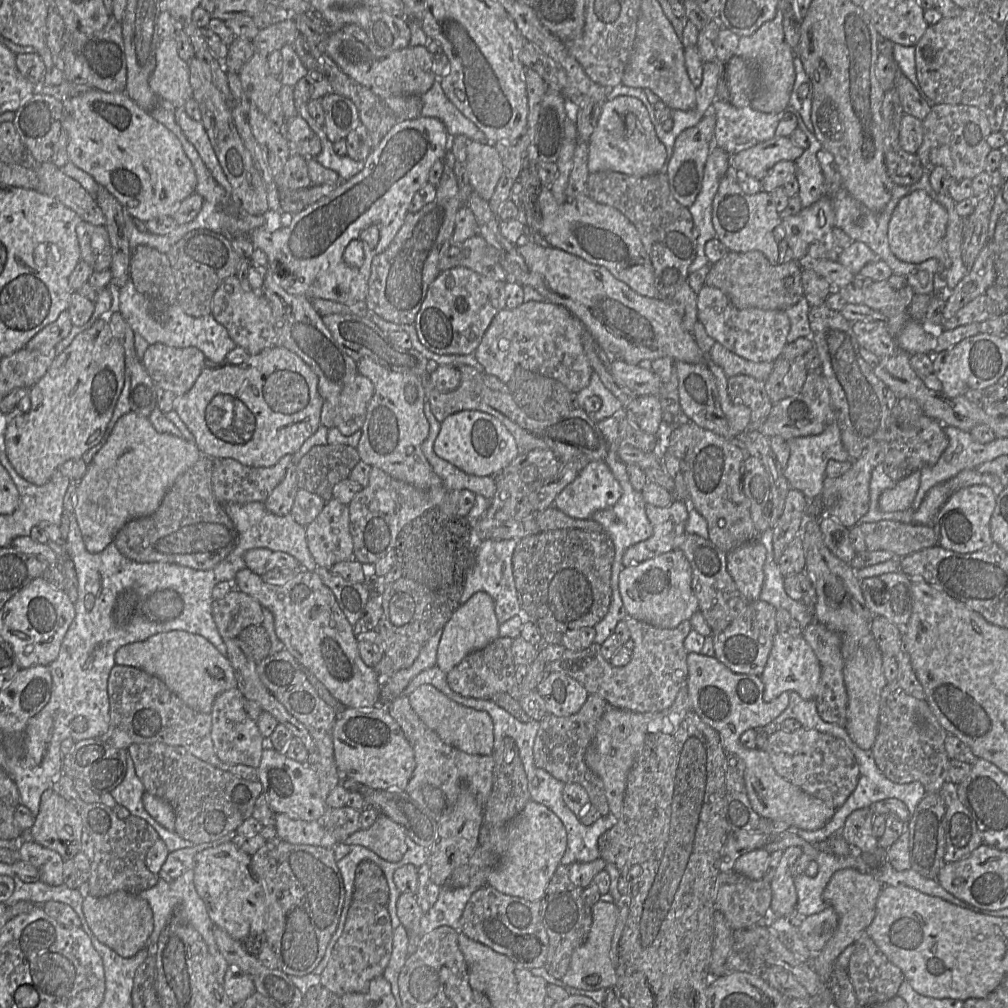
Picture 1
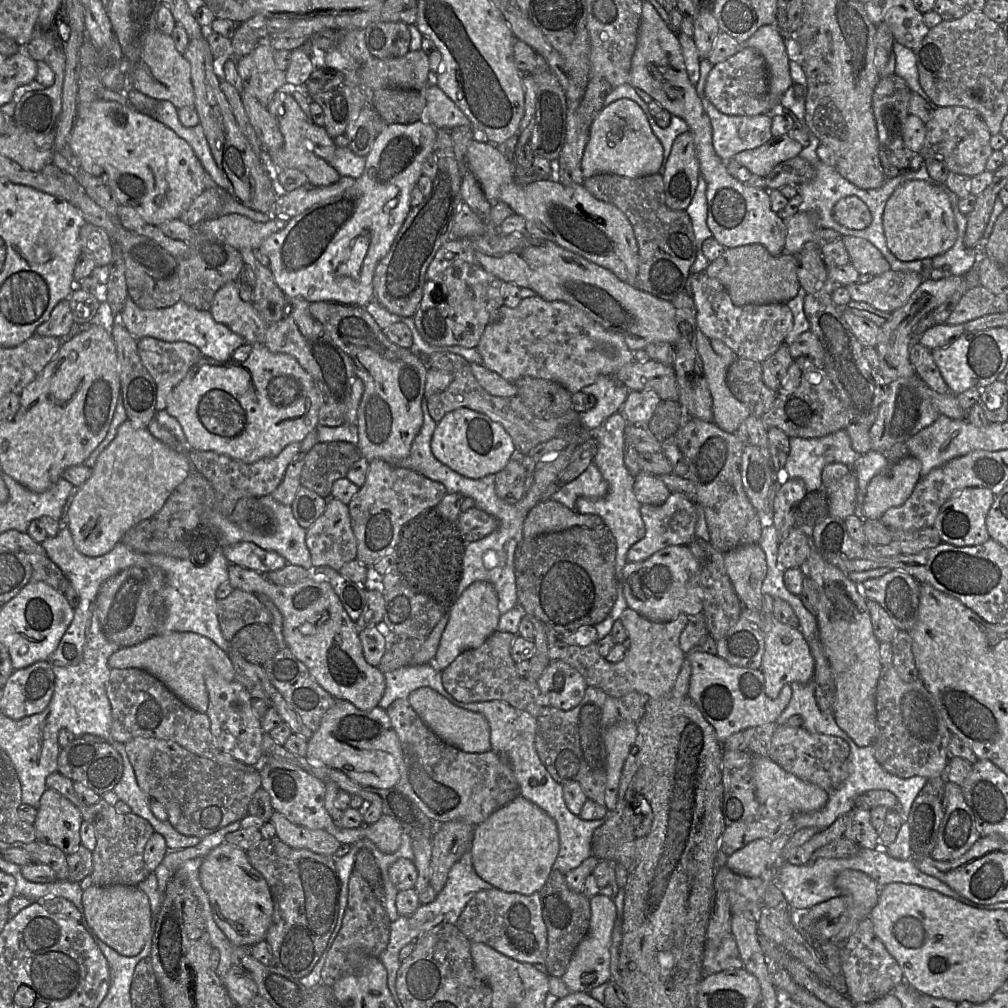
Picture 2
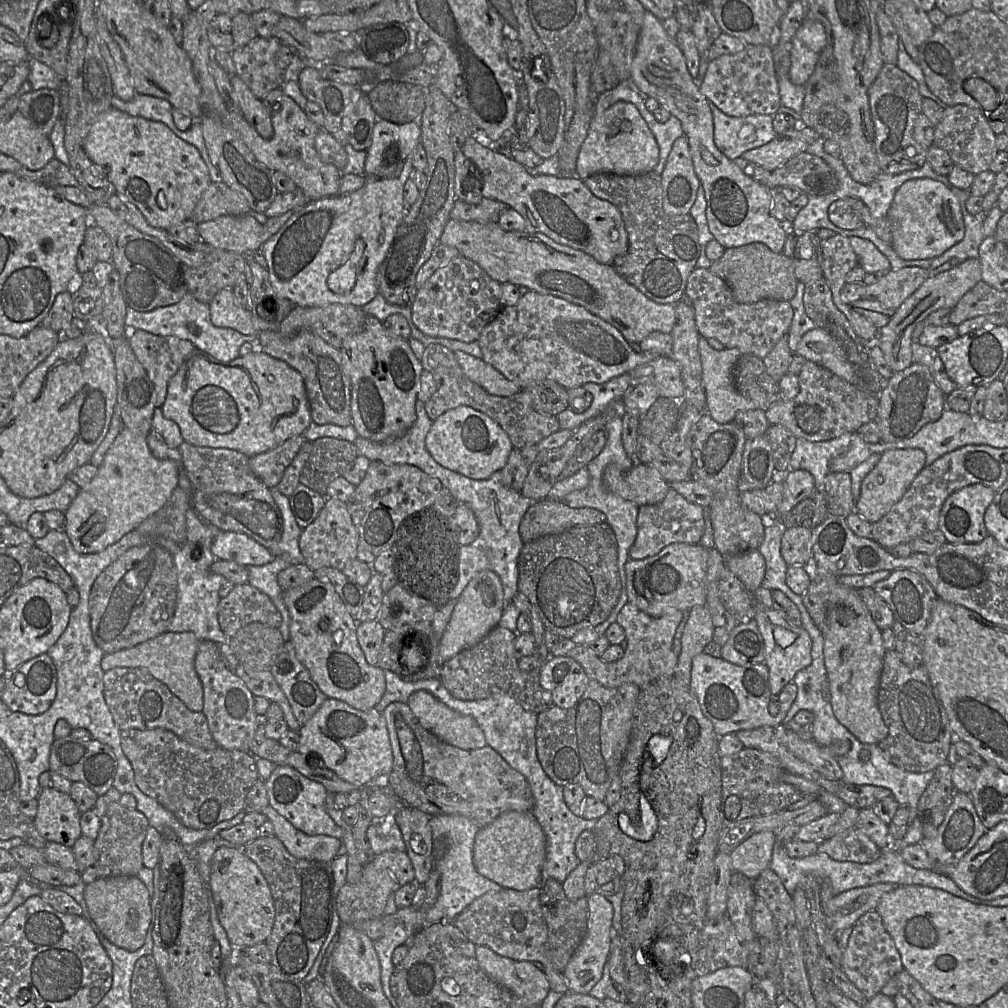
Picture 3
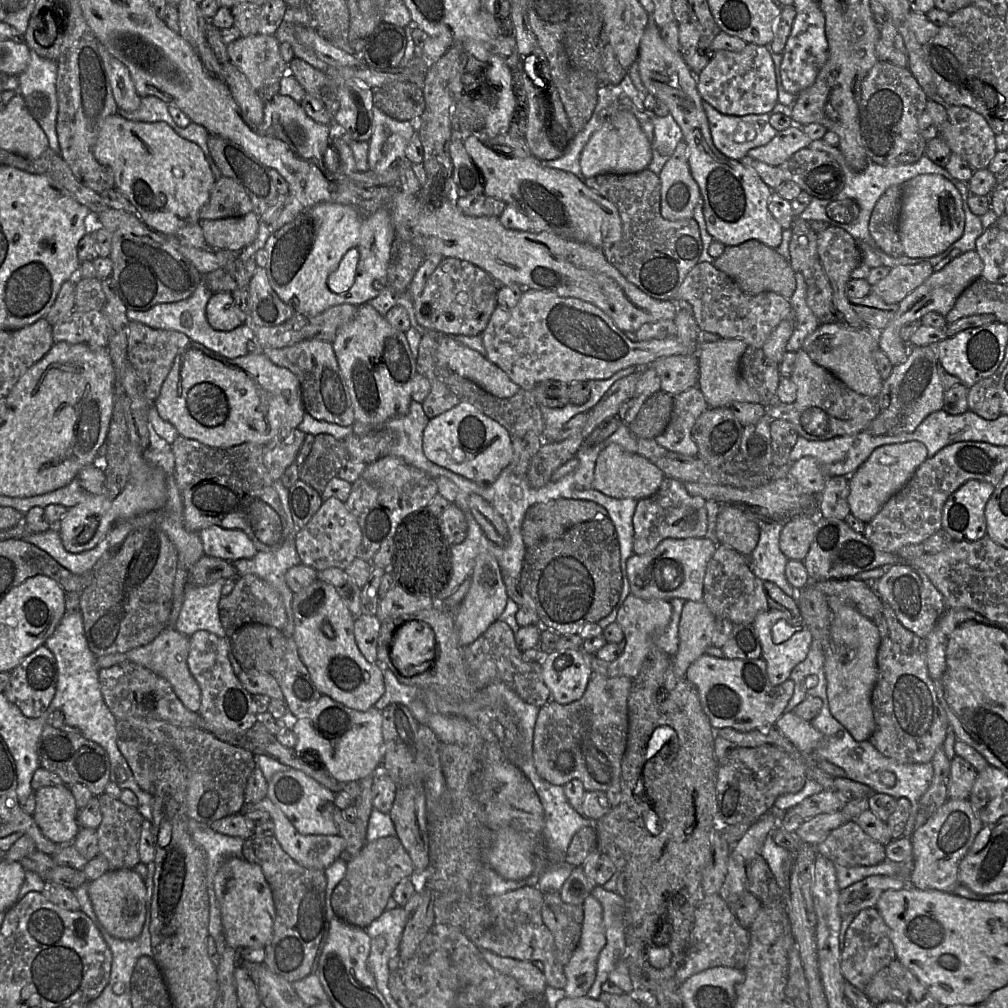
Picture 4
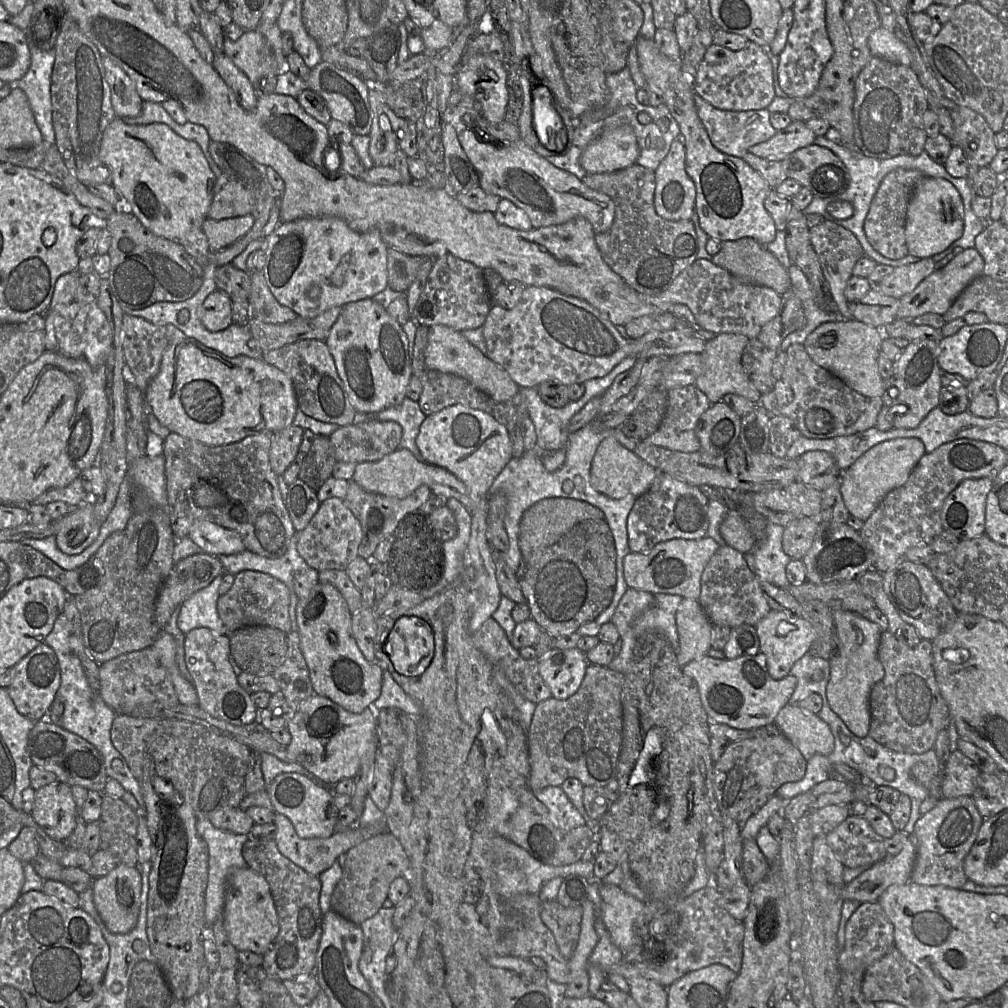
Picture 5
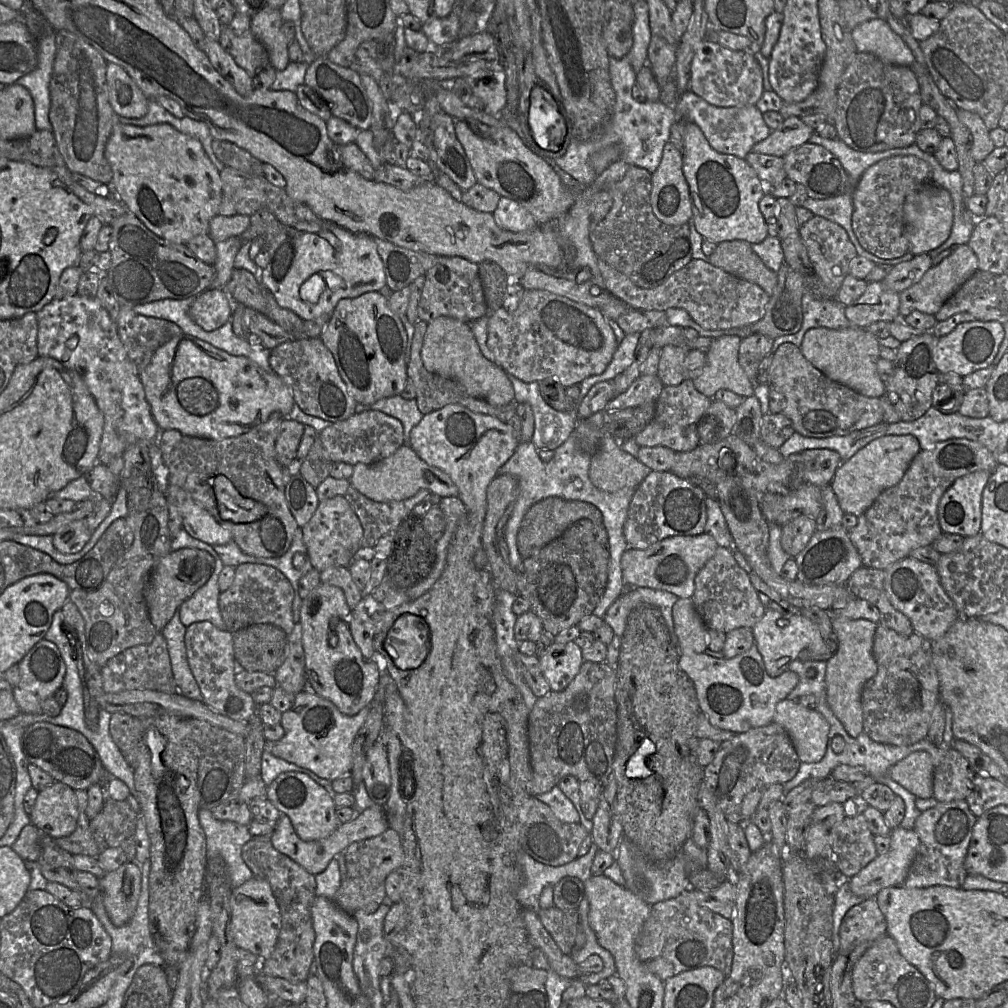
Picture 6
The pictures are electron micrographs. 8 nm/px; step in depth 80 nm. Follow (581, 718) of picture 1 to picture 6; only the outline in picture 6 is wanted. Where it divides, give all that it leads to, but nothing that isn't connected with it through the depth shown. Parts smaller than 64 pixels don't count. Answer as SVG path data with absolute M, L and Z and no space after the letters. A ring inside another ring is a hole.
M584 661L574 680L560 692L550 691L538 698L530 711L528 737L532 779L527 786L531 796L549 792L565 776L575 776L579 782L597 780L607 785L613 772L613 761L617 742L617 703L615 699L617 672L607 662Z

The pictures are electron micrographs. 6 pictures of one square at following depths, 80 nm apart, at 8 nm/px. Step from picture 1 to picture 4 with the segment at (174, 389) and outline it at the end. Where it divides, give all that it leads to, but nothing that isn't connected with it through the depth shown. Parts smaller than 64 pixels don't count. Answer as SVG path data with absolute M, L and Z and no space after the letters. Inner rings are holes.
M130 322L127 341L127 358L145 383L145 395L154 403L161 386L169 374L176 356L191 342L182 332L154 329L140 322Z

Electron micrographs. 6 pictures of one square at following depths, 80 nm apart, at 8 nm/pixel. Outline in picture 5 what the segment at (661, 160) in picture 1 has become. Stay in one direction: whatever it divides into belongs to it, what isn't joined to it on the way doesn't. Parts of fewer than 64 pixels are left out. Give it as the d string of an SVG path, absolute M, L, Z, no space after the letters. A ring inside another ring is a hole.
M621 125L593 140L582 152L580 164L587 174L614 172L635 164L639 152L632 127Z

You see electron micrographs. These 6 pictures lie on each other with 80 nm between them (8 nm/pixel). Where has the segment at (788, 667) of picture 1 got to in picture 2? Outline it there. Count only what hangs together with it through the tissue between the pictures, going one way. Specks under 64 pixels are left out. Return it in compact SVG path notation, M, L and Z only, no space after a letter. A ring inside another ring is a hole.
M763 613L765 625L765 651L761 670L765 677L766 694L775 699L786 684L799 682L806 684L813 680L815 660L810 646L799 628L793 628L778 621L773 613Z

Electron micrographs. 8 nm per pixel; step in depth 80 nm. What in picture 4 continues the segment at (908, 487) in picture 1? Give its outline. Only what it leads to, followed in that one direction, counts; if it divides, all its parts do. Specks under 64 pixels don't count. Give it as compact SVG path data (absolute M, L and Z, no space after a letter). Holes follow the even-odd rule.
M919 441L885 444L876 448L869 458L848 477L850 514L865 524L869 523L885 503L907 484L927 458L927 448Z

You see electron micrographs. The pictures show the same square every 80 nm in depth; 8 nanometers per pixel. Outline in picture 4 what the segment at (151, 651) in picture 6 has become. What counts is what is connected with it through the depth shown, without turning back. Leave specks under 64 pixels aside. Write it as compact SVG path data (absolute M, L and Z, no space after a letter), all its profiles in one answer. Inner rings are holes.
M123 662L99 670L99 683L103 699L116 718L142 718L162 720L182 728L205 729L205 721L198 712L187 709L175 694L171 684L151 670L133 662Z

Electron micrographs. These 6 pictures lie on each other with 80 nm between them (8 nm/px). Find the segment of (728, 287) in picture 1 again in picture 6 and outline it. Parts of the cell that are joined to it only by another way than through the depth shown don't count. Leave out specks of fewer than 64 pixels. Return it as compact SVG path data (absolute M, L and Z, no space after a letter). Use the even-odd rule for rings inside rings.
M744 240L723 241L709 256L709 262L734 275L760 286L769 296L777 286L777 272L769 269Z

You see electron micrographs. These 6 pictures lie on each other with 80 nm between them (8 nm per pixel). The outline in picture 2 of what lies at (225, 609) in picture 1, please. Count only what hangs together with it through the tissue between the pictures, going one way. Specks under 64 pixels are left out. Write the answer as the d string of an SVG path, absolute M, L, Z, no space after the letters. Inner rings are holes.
M234 589L226 598L217 599L217 617L221 633L227 641L247 625L270 625L272 621L271 613L258 597L241 589Z

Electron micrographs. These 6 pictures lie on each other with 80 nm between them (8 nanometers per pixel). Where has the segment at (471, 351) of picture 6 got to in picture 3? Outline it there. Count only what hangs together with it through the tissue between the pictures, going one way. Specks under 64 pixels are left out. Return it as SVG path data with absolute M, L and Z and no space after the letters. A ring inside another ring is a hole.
M455 351L454 356L464 374L489 394L508 397L521 390L517 384L508 380L501 372L483 359L462 351Z

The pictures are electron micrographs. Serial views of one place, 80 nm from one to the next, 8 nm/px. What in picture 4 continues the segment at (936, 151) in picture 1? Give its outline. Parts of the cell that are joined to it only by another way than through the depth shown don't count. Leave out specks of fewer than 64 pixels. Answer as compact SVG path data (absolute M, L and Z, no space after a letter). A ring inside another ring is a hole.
M949 105L948 120L939 132L952 153L958 154L973 169L987 168L995 153L995 134L982 115L967 106Z

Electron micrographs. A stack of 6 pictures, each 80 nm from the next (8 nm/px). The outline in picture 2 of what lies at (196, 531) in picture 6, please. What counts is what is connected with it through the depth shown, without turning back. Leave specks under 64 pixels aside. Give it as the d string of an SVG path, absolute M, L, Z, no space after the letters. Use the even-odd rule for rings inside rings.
M239 542L223 548L223 555L231 563L263 575L286 566L287 561L274 551L267 551L252 542Z

